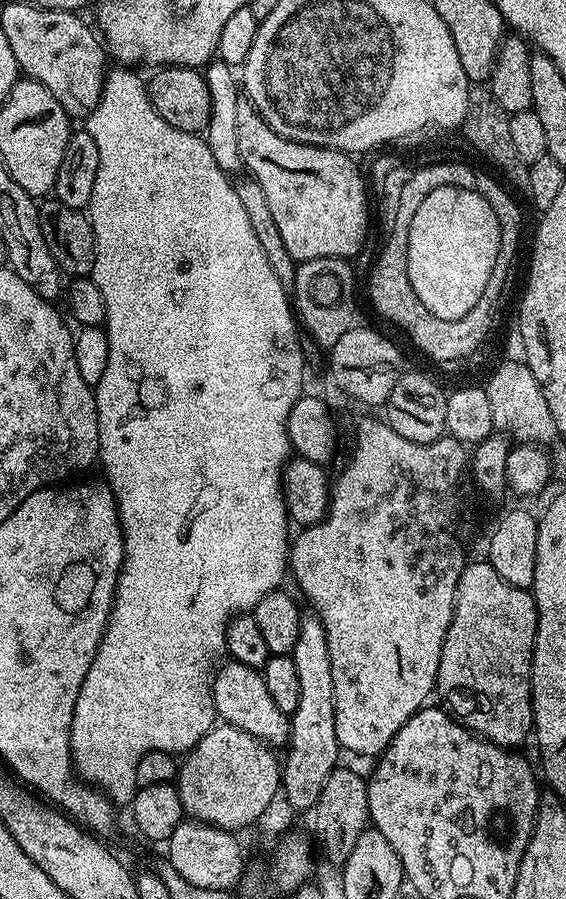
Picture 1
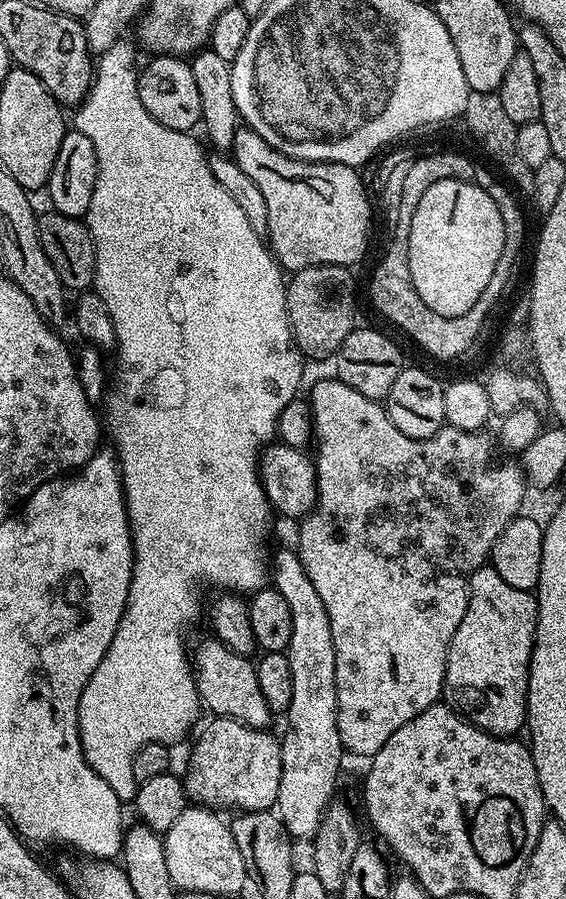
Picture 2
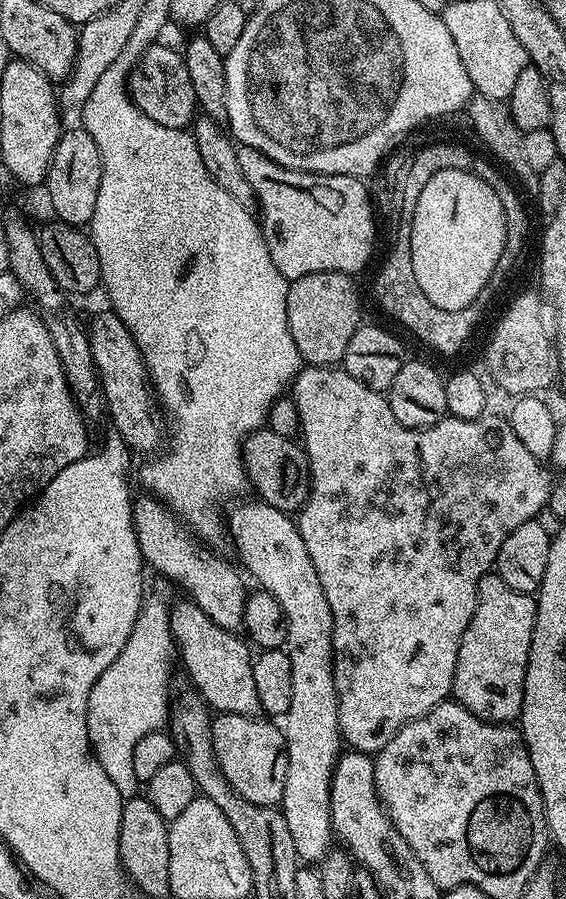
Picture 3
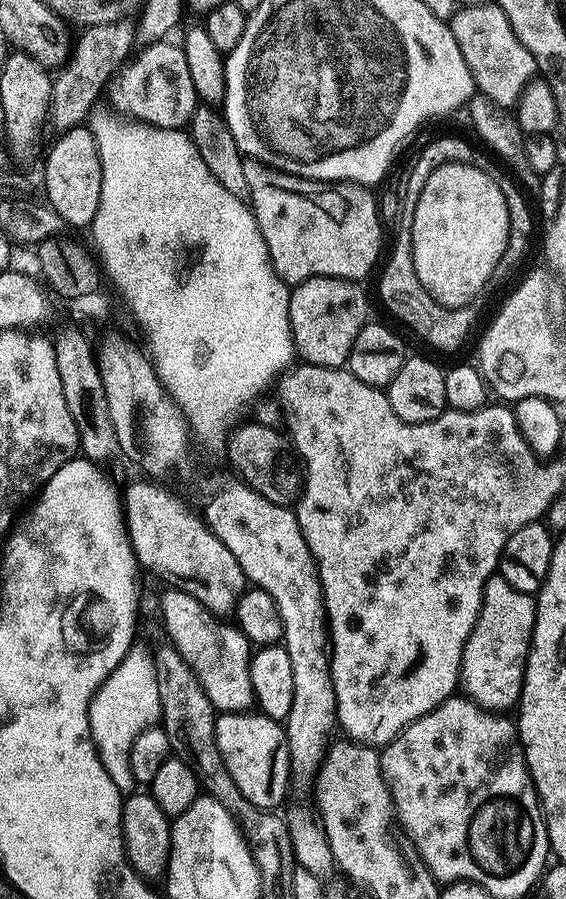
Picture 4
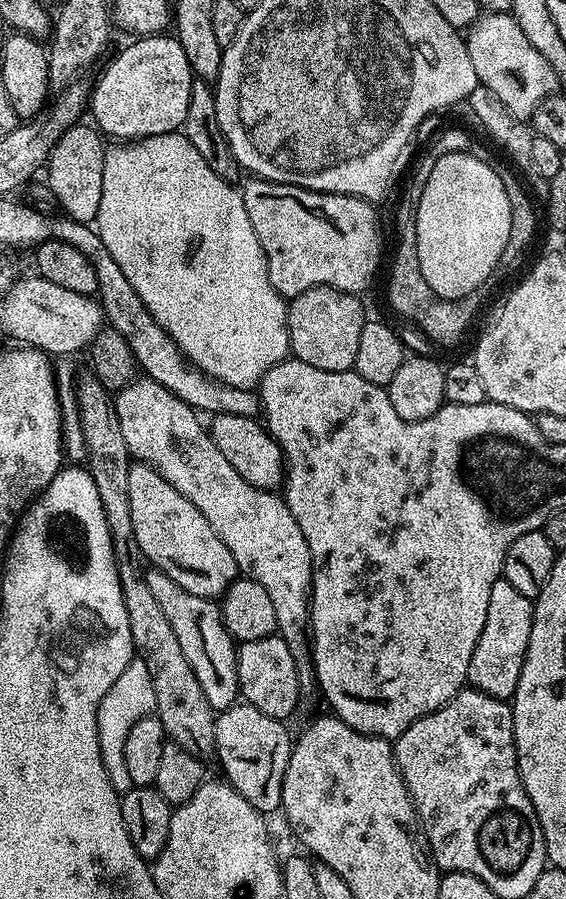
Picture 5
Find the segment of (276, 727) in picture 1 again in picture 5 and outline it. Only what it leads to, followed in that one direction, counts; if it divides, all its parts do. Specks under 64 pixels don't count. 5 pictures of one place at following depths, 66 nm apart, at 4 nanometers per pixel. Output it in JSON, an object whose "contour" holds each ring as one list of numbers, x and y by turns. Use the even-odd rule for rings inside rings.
{"contour":[[154,567,145,571,144,581,146,586,150,586,150,594,154,594,158,606,162,606,162,614,166,614,170,626,174,626,178,646,182,646,182,654,186,654,186,662,190,662,190,670,194,670,194,678,198,678,202,694,206,694,206,702,210,702,214,710,231,708,240,696,240,683,236,673,238,648,220,617,217,601,182,590,178,582]]}

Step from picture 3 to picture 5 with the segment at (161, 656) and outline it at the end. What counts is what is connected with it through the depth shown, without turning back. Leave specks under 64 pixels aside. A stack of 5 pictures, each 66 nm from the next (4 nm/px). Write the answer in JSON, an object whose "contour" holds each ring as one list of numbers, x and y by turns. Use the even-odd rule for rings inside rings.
{"contour":[[134,658,122,670,118,682,106,690,106,696,100,700,100,705,96,711,96,722,98,724,98,746,102,754,102,762,106,766,106,774,118,793,128,791,128,775,126,774,126,758,124,757,124,747,126,746,126,734,130,732,130,726,138,722,144,716,153,715,156,707,154,698,154,682,150,678,150,670,146,670,146,662]]}

